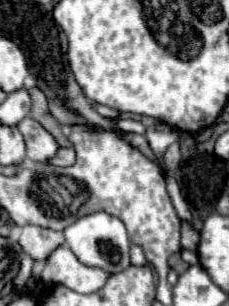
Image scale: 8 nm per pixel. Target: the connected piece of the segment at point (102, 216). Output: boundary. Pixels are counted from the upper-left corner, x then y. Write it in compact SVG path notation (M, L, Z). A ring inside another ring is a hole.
M92 213L82 219L78 219L74 225L64 229L66 245L74 251L80 263L96 269L104 269L106 273L114 275L130 267L130 241L128 241L128 231L126 225L108 213Z

